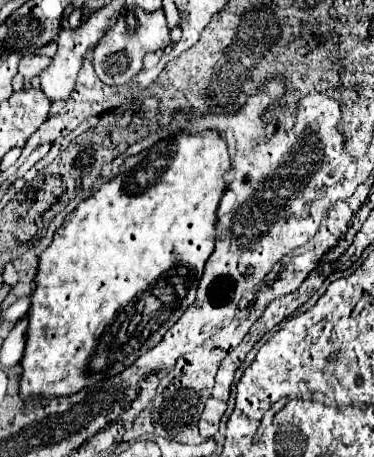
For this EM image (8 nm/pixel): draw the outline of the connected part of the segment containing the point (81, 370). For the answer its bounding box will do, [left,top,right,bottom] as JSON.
[21,130,231,396]

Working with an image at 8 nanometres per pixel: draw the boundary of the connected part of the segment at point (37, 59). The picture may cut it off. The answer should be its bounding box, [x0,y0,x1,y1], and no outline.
[19,54,51,82]

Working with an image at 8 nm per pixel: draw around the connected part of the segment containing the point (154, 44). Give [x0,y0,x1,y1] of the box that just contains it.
[93,6,169,84]

